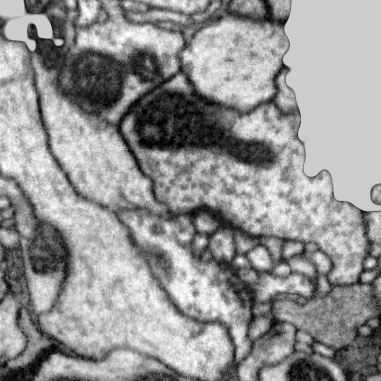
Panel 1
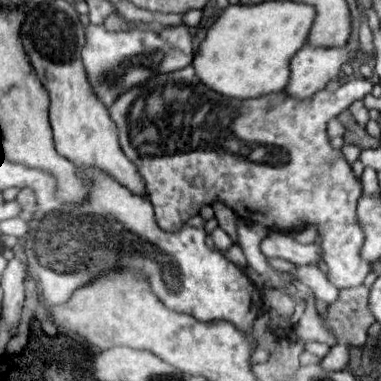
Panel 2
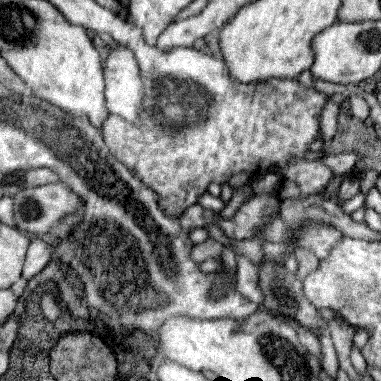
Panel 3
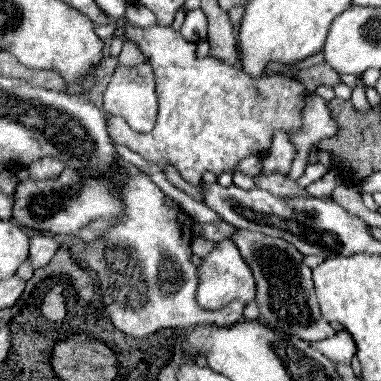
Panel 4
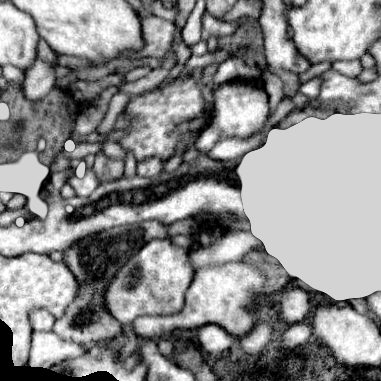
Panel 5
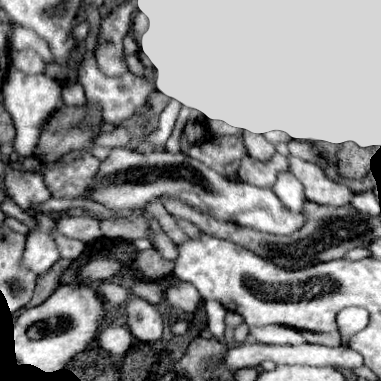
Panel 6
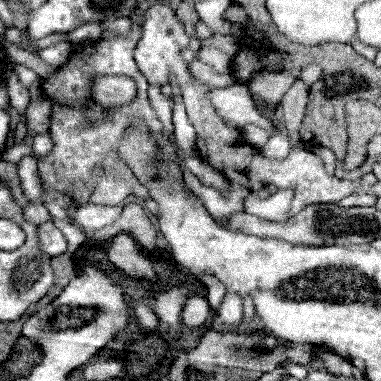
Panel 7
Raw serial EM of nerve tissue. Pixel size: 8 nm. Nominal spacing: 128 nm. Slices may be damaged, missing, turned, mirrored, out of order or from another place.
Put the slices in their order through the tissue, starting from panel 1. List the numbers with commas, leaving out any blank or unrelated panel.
1, 2, 3, 4, 5, 6, 7

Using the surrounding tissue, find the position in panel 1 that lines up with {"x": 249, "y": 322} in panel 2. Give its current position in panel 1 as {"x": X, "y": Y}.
{"x": 245, "y": 321}

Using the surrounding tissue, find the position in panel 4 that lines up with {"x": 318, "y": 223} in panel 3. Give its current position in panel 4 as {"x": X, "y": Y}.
{"x": 320, "y": 221}

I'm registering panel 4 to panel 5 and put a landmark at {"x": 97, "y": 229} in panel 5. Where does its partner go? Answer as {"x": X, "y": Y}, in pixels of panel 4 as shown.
{"x": 286, "y": 228}

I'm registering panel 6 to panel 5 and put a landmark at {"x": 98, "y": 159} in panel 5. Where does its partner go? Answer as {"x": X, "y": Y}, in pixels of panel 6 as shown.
{"x": 275, "y": 158}

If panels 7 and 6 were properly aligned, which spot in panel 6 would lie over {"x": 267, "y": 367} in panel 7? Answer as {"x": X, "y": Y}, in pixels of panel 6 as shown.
{"x": 260, "y": 367}

